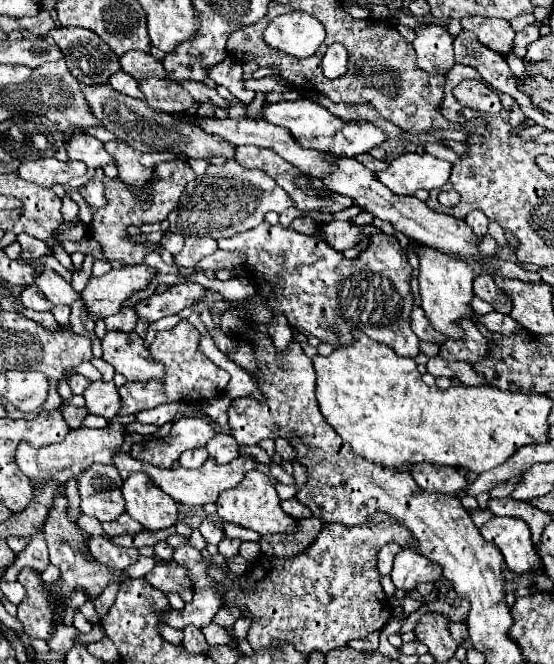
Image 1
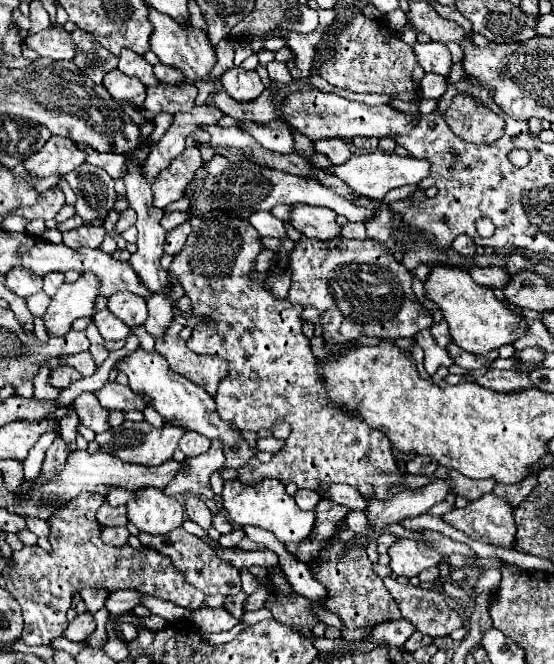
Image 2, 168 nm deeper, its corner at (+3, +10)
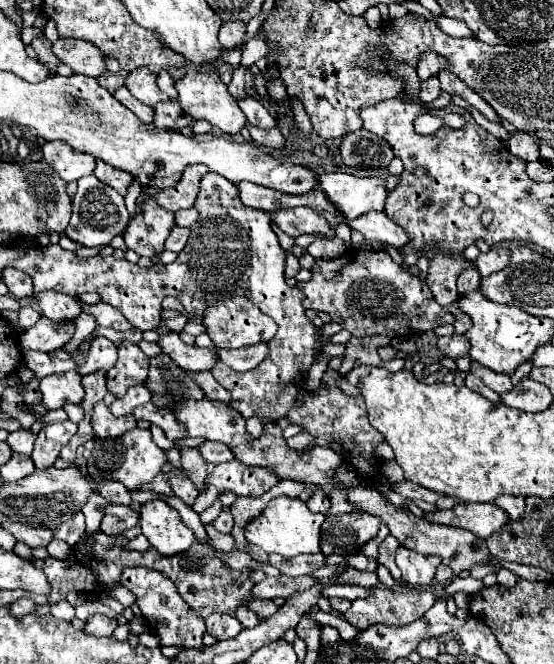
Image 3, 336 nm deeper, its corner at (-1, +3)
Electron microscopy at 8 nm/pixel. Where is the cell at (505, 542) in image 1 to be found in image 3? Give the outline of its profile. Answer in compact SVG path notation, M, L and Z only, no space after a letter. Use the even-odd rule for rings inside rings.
M462 503L452 509L438 509L434 513L426 513L426 519L438 525L460 527L488 539L492 533L498 533L504 523L508 523L506 513L494 503Z

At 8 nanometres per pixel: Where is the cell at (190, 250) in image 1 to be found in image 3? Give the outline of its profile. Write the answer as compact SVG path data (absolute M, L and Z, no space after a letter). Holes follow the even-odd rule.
M174 227L170 237L166 239L166 249L168 251L174 251L174 253L180 253L188 241L188 235L190 235L190 229L184 229L184 227Z

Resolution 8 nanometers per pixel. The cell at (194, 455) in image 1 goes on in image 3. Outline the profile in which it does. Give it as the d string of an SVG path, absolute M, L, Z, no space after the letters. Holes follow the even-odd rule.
M204 441L202 445L198 445L198 451L204 457L204 461L212 463L212 465L226 463L226 461L234 459L232 451L224 443L216 443L216 441Z

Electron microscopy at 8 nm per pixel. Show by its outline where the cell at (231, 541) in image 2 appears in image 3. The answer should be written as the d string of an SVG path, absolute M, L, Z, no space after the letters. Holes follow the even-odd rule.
M208 525L208 527L206 527L206 533L208 533L208 537L210 537L210 543L212 543L216 549L220 549L220 551L226 551L226 553L236 549L236 545L234 545L234 539L232 539L230 535L224 535L224 533L216 531L212 525Z

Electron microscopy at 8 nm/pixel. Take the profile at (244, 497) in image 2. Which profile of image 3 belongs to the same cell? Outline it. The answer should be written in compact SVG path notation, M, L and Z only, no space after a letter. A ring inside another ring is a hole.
M280 495L268 503L268 507L248 523L244 535L252 545L262 547L266 553L280 553L284 557L296 557L300 553L320 553L320 525L324 523L324 515L316 515L308 509L308 505L300 499Z

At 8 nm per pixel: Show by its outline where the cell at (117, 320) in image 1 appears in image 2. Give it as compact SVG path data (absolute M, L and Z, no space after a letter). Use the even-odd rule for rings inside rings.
M106 308L96 312L94 324L104 340L122 340L130 336L130 328L126 324L120 324L120 320L116 320L116 316L112 316Z

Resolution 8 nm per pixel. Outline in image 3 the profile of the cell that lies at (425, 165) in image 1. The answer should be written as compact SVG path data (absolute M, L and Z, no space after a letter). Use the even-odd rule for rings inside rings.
M324 173L320 189L328 195L330 203L338 207L348 219L368 211L384 211L388 197L386 181L380 177L356 177L348 173Z

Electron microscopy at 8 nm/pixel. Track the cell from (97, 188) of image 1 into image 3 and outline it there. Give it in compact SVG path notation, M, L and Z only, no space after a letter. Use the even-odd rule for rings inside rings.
M94 175L78 179L78 193L72 199L72 219L64 235L78 241L84 247L108 245L116 235L122 235L128 225L128 211L124 205L124 197L118 191L112 191L106 183L100 183Z

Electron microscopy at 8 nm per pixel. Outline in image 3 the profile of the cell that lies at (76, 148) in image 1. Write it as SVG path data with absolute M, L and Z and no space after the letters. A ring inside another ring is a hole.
M98 161L98 163L96 163L94 175L96 175L102 183L114 187L120 195L126 195L126 189L128 189L128 185L130 185L130 181L132 181L132 175L128 175L126 171L120 171L120 169L116 169L116 167L104 163L104 161Z

